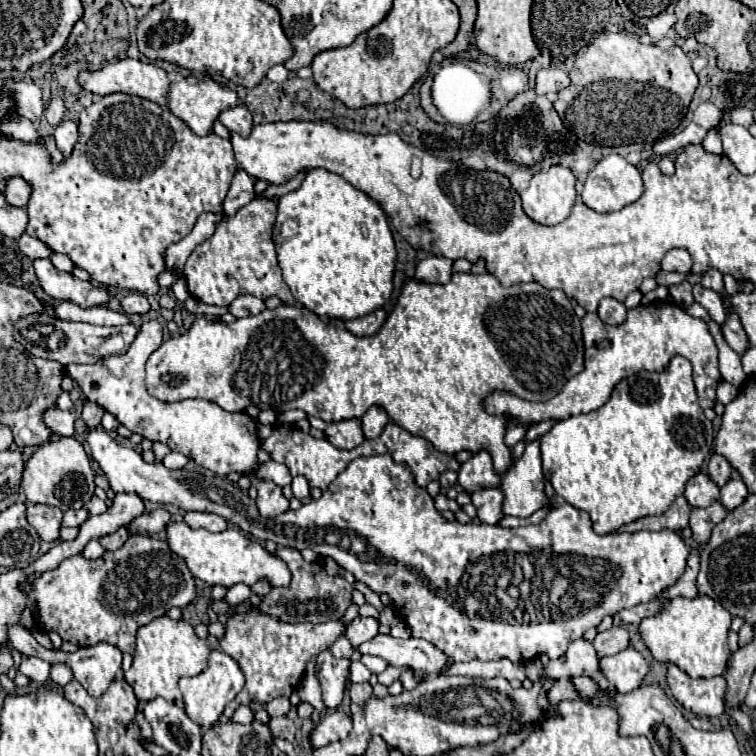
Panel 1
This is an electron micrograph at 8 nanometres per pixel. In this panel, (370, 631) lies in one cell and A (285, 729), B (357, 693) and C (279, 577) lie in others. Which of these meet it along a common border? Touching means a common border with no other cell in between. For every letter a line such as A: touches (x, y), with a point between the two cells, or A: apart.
A: apart
B: apart
C: apart

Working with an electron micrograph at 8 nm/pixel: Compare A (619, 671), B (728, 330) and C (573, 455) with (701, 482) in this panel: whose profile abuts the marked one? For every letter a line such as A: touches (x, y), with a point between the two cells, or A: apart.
A: apart
B: apart
C: touches (688, 480)

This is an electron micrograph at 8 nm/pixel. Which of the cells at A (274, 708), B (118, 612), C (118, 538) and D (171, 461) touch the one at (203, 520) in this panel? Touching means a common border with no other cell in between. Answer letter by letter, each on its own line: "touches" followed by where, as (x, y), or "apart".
A: apart
B: apart
C: apart
D: apart

